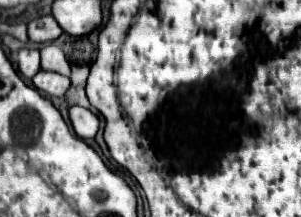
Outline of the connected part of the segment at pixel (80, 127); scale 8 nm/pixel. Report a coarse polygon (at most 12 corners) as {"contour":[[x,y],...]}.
{"contour":[[70,107],[78,137],[92,139],[100,119],[84,107]]}

